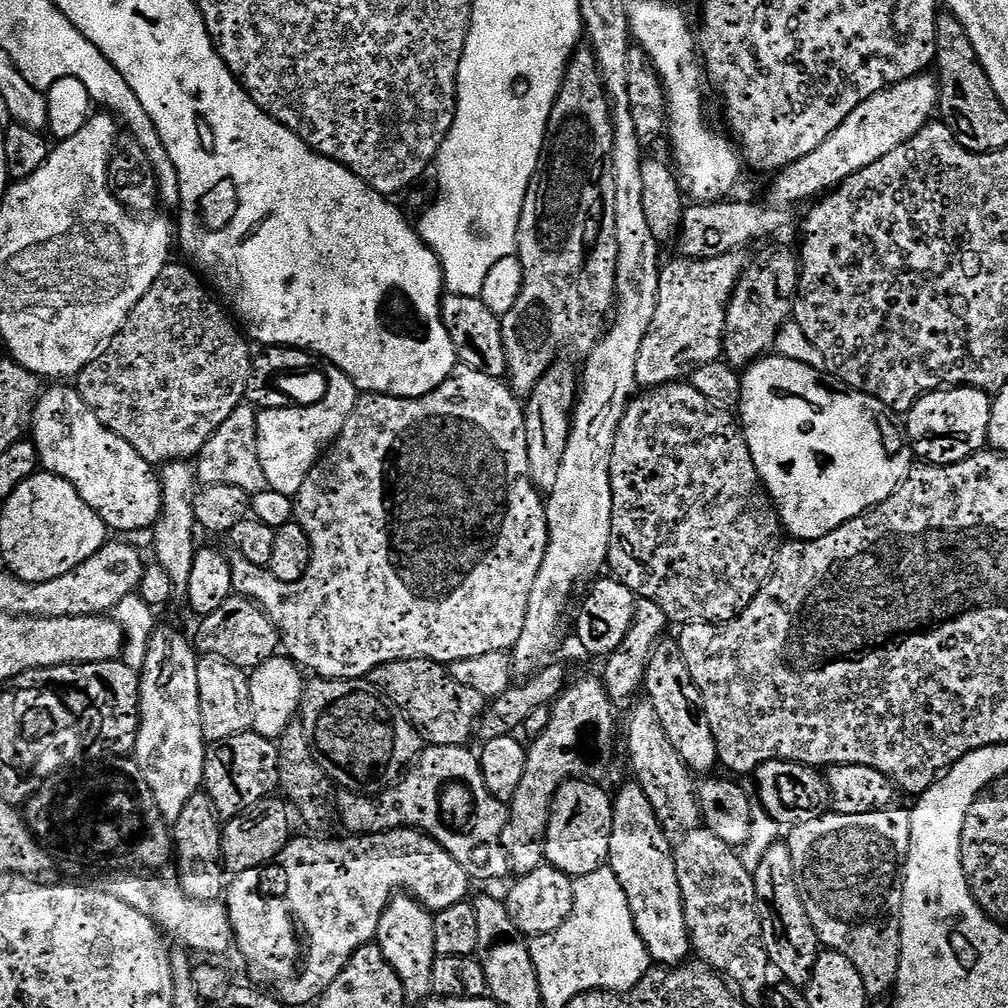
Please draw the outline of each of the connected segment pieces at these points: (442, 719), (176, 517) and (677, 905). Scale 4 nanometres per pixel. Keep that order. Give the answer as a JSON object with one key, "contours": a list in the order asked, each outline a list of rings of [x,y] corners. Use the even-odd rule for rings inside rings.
{"contours":[[[[395,660],[389,664],[383,664],[374,673],[374,684],[386,697],[387,703],[397,713],[404,715],[432,746],[467,745],[468,735],[469,738],[473,735],[474,725],[486,704],[485,697],[480,696],[478,690],[470,690],[470,686],[462,686],[462,682],[458,682],[458,678],[454,678],[449,669],[436,660]]],[[[190,460],[167,461],[161,465],[158,475],[163,494],[163,506],[160,517],[152,527],[152,544],[158,564],[149,563],[140,578],[138,592],[151,606],[168,604],[172,600],[172,582],[180,588],[187,589],[193,560],[198,549],[194,538],[197,529],[194,502],[200,489],[200,477],[197,465]]],[[[629,780],[613,797],[610,850],[607,867],[618,879],[627,896],[635,929],[649,953],[660,950],[663,942],[681,943],[687,933],[683,900],[677,886],[678,876],[673,853],[658,844],[663,831],[643,788]]]]}

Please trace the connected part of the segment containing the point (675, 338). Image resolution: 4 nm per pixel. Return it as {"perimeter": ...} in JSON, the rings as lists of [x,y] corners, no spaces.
{"perimeter":[[[731,252],[719,258],[693,260],[682,256],[672,262],[668,261],[661,267],[659,274],[657,310],[650,322],[647,336],[640,346],[636,360],[636,380],[644,388],[659,387],[675,379],[675,372],[679,368],[695,366],[719,361],[723,357],[725,314],[728,312],[728,303],[736,289],[737,282],[744,273],[747,264],[743,253]]]}

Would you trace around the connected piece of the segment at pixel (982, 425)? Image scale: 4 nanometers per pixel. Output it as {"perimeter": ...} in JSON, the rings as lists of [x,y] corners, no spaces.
{"perimeter":[[[949,386],[924,393],[906,412],[912,419],[908,424],[906,439],[915,459],[945,468],[985,451],[992,401],[993,397],[982,388]]]}

